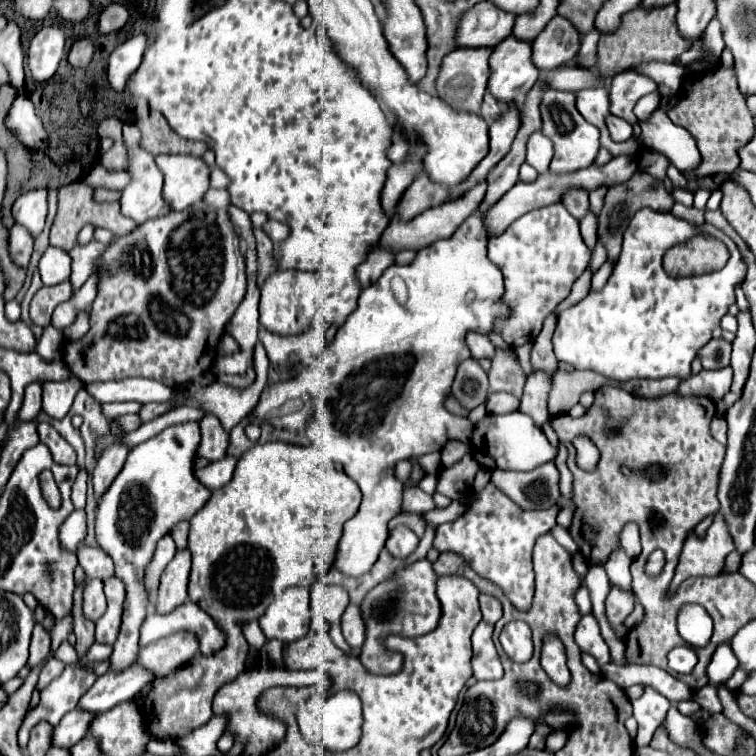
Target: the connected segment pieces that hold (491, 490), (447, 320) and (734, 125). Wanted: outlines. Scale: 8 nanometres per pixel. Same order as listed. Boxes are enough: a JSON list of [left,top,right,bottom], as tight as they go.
[[433,482,559,610],[253,218,507,576],[669,66,755,186]]

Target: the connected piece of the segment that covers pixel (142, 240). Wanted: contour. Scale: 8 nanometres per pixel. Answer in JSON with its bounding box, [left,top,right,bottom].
[65,202,245,388]

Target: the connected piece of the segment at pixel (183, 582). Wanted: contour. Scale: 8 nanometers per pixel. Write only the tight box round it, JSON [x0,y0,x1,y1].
[155,548,191,614]

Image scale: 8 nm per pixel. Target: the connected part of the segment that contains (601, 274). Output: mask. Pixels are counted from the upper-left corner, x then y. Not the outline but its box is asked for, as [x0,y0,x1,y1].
[591,262,615,290]

